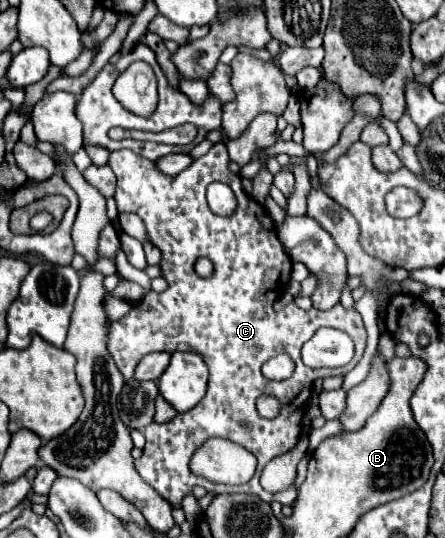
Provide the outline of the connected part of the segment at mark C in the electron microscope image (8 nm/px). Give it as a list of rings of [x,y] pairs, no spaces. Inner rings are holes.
[[[224,143],[212,145],[212,149],[204,157],[196,159],[176,177],[160,173],[152,165],[152,161],[128,149],[112,151],[108,165],[118,179],[114,193],[118,211],[136,213],[142,217],[152,245],[162,251],[162,277],[168,283],[166,291],[148,293],[140,303],[132,305],[132,311],[124,319],[110,323],[108,351],[114,357],[124,379],[132,379],[140,359],[154,351],[194,351],[202,355],[204,363],[210,369],[208,393],[194,409],[190,409],[188,413],[178,413],[168,423],[152,423],[144,429],[146,447],[142,451],[142,457],[134,461],[136,471],[174,507],[180,507],[182,497],[188,495],[194,485],[202,485],[212,493],[254,493],[268,503],[280,501],[282,505],[292,505],[296,499],[296,489],[290,487],[282,493],[268,493],[260,487],[260,473],[268,461],[282,453],[288,453],[298,443],[304,417],[298,413],[310,399],[314,379],[346,375],[360,361],[366,349],[366,329],[360,313],[356,309],[346,311],[342,305],[336,305],[332,311],[316,311],[314,321],[306,321],[306,311],[272,309],[272,303],[278,299],[278,295],[282,295],[282,289],[288,287],[292,261],[288,259],[288,255],[284,255],[280,241],[276,239],[276,231],[272,229],[274,223],[266,209],[242,191],[240,177],[228,169],[228,151]],[[212,181],[222,181],[230,185],[230,189],[234,189],[234,195],[238,199],[238,209],[234,215],[214,215],[206,205],[206,187]],[[200,257],[208,257],[214,263],[214,275],[208,279],[196,277],[194,273],[194,263]],[[320,327],[340,329],[354,341],[356,353],[346,367],[320,371],[310,369],[302,363],[300,349],[306,339],[310,339]],[[278,353],[286,353],[296,363],[292,379],[272,381],[262,375],[262,365]],[[260,395],[272,395],[280,399],[280,417],[268,421],[258,415],[256,399]],[[210,437],[230,439],[254,453],[254,457],[258,459],[258,469],[246,485],[218,485],[188,471],[190,457]]]

